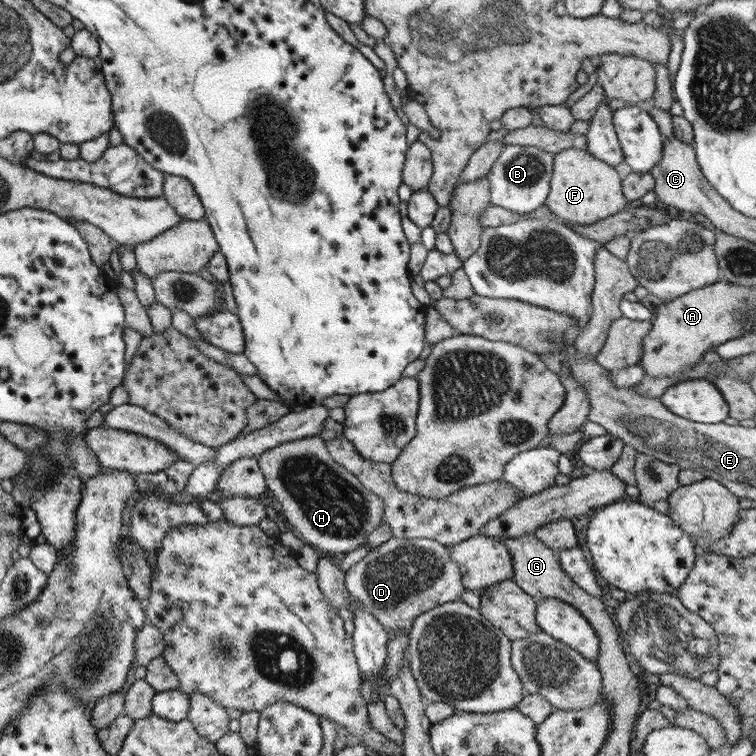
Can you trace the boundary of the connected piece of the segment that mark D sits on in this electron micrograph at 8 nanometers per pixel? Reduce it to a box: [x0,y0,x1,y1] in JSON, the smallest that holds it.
[345,537,465,636]

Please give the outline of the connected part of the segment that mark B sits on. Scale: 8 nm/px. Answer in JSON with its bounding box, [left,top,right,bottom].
[488,145,552,214]

